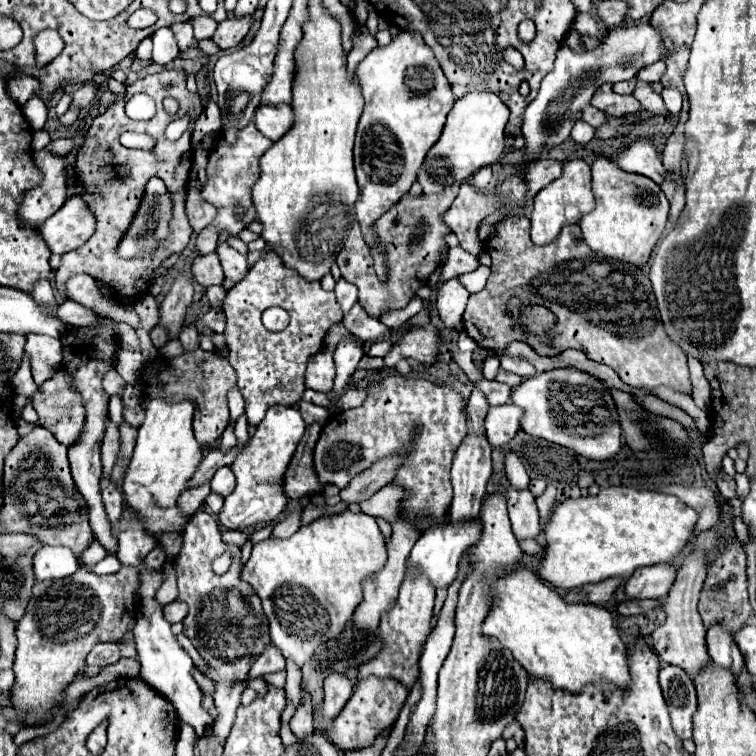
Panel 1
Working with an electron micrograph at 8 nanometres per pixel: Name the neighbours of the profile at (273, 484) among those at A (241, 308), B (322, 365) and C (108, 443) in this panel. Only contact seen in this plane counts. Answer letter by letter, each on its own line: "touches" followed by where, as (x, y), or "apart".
A: touches (270, 407)
B: apart
C: apart

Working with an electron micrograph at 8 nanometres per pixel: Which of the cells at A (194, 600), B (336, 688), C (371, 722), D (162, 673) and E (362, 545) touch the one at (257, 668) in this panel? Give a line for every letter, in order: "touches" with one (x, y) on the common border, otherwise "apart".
A: touches (255, 659)
B: apart
C: apart
D: apart
E: touches (279, 651)

